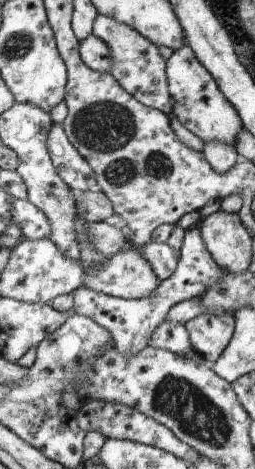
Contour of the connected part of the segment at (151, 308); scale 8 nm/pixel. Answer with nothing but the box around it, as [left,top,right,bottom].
[73,226,224,356]

